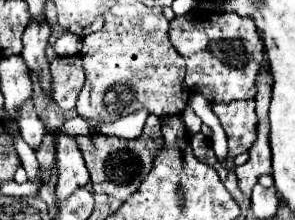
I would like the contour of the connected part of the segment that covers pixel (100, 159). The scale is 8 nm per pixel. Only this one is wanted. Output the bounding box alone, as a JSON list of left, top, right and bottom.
[82,114,164,202]

